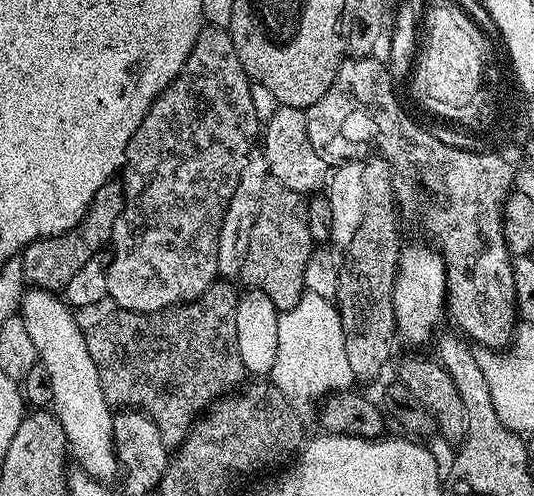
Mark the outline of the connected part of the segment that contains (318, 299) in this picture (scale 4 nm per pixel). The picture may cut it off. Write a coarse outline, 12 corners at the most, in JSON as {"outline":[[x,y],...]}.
{"outline":[[338,308],[279,314],[268,374],[296,409],[355,384]]}

